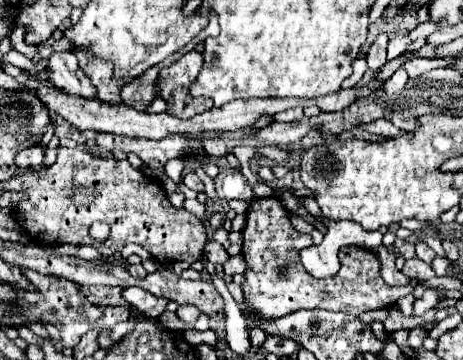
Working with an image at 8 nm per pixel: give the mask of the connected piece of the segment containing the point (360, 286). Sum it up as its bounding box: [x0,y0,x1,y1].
[241,196,413,318]

